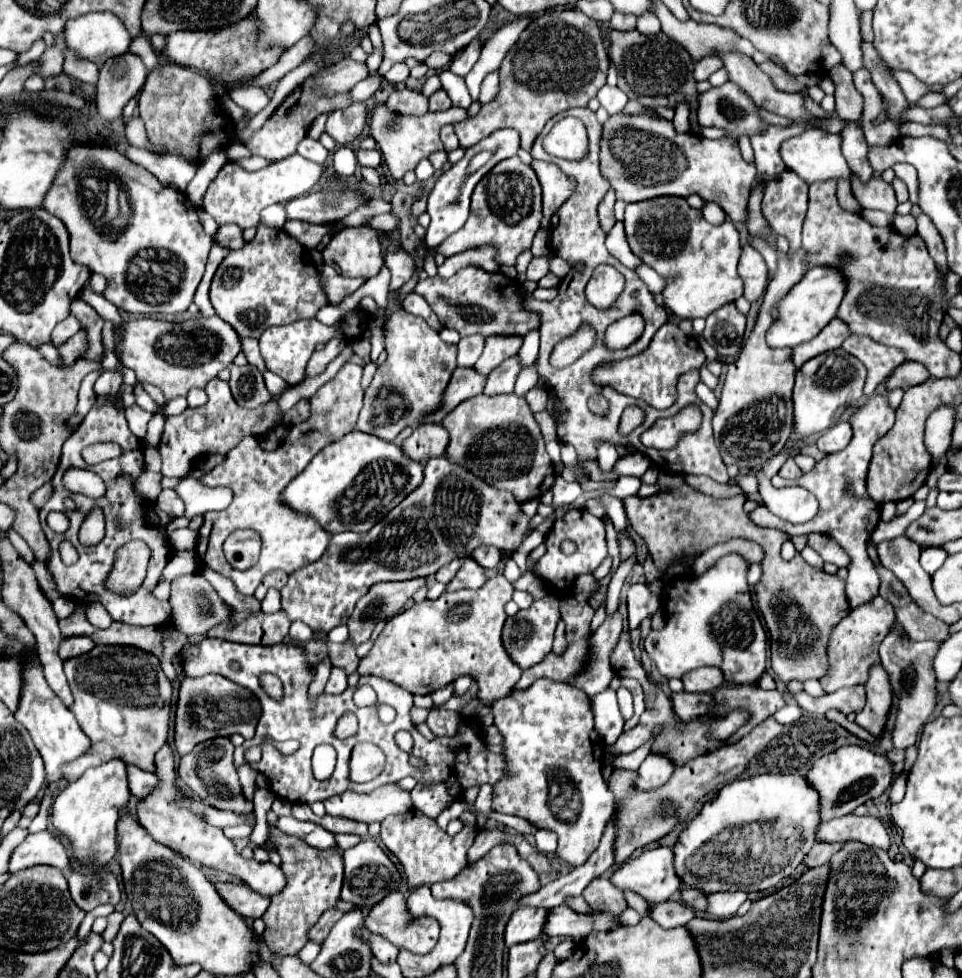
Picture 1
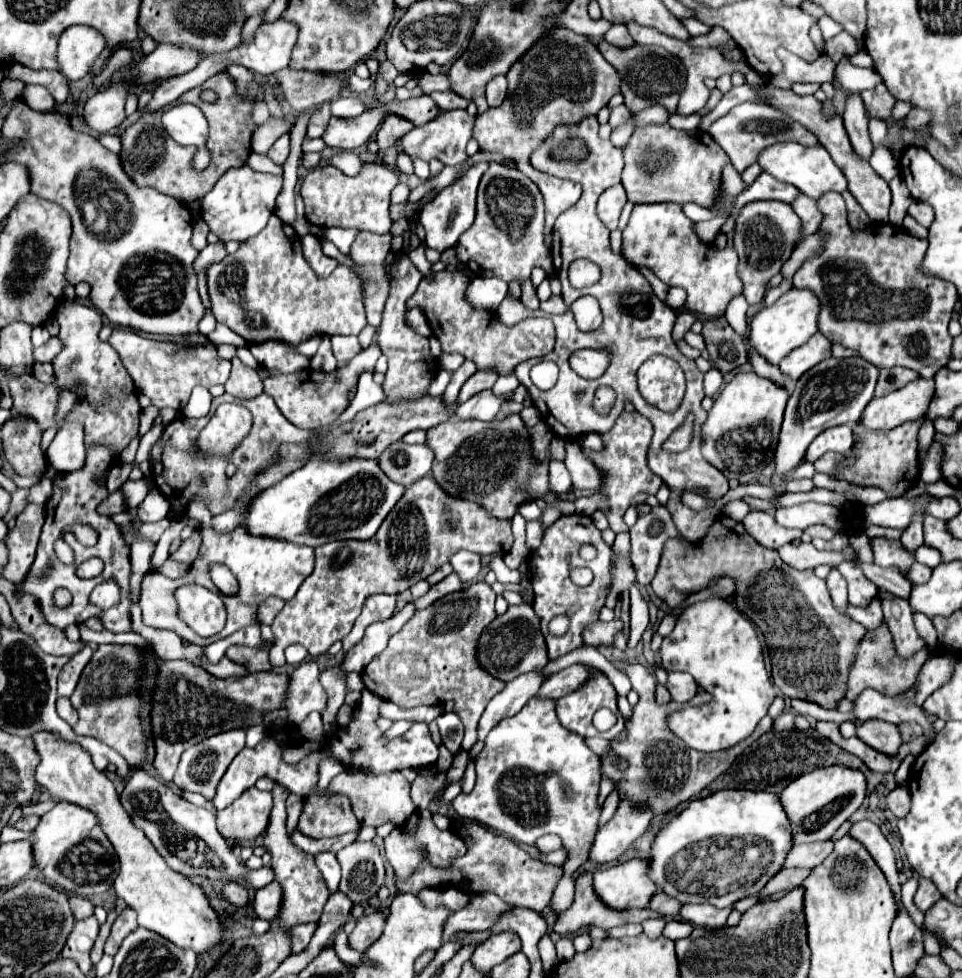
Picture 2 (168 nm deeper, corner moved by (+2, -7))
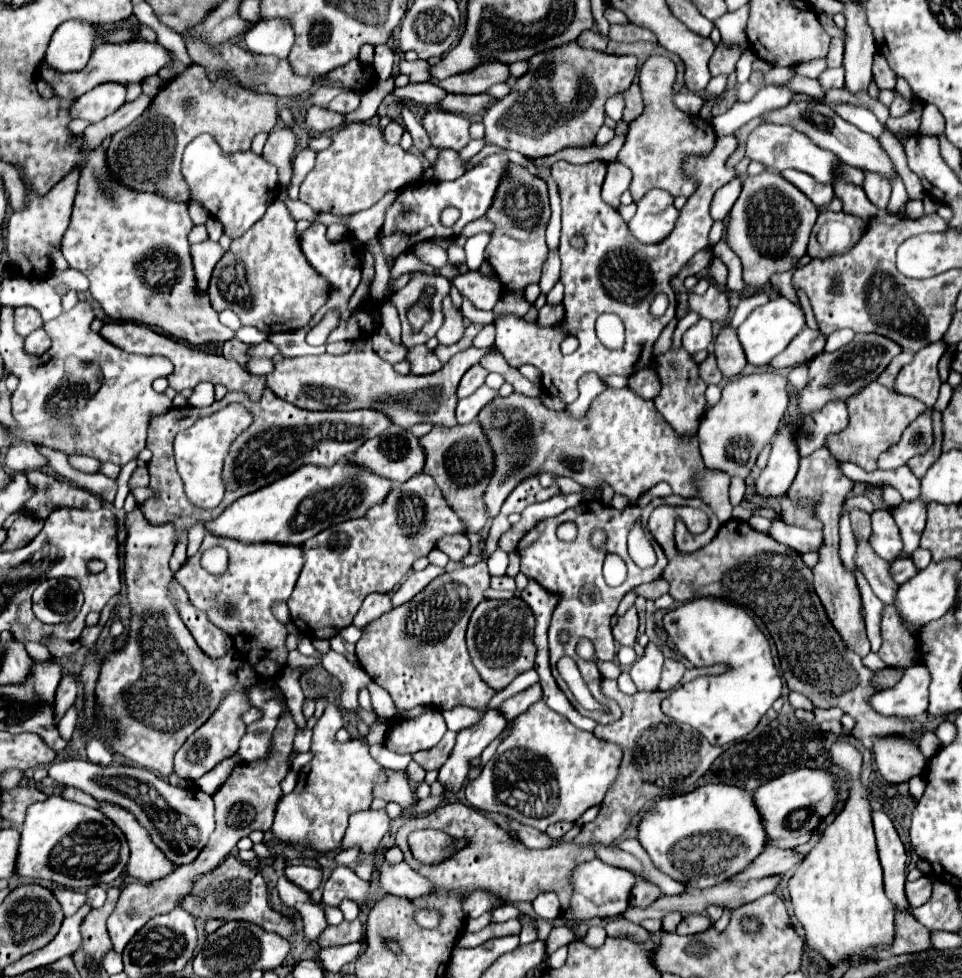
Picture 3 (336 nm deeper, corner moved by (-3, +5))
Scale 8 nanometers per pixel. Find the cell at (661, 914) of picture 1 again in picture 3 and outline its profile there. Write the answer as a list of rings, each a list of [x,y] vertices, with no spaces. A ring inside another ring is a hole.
[[[690,914],[682,920],[682,924],[678,926],[678,934],[682,936],[694,936],[694,934],[700,934],[704,930],[708,930],[712,926],[712,920],[708,920],[708,916],[704,914]]]

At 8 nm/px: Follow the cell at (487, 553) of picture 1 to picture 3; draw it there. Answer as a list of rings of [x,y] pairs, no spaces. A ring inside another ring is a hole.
[[[464,534],[460,536],[444,536],[440,540],[436,540],[436,548],[442,550],[444,554],[448,554],[448,558],[452,562],[460,562],[460,558],[464,558],[470,552],[470,542]]]

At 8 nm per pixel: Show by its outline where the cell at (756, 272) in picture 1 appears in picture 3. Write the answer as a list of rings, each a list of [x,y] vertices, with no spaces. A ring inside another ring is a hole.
[[[764,170],[758,176],[746,176],[742,192],[730,210],[726,224],[726,244],[742,262],[746,286],[764,288],[772,274],[792,270],[806,254],[808,236],[818,218],[818,208],[778,172]]]

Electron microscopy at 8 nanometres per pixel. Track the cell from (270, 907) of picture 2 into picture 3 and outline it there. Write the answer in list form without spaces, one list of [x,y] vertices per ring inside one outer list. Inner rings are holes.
[[[290,864],[290,866],[286,866],[284,874],[288,876],[288,880],[298,884],[306,892],[314,892],[322,882],[322,868],[310,868],[310,866],[302,866],[302,864],[292,866]]]

